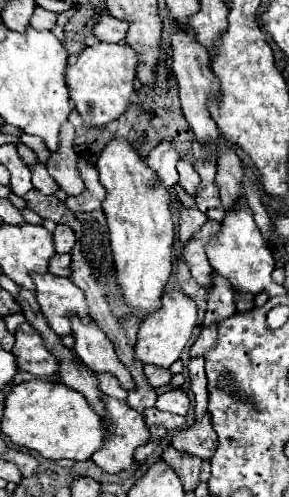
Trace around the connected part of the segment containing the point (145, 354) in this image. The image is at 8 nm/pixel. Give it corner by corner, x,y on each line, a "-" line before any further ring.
182,291
166,293
162,297
160,311
148,315
148,319
144,319
140,323
134,359
138,359
140,363
150,363
150,365
168,369
174,361
180,359
180,353
182,353
182,349
186,347
186,343
192,335
192,329
194,329
194,323
196,323
196,313
198,313
196,303
190,297
186,297

